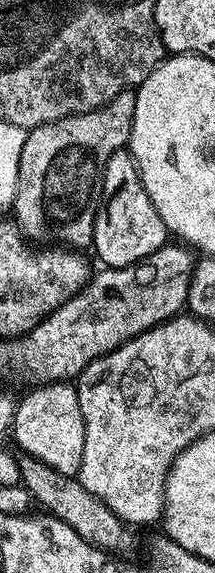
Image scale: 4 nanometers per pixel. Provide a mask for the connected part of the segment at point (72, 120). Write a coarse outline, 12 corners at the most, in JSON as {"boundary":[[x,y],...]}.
{"boundary":[[136,97],[29,130],[20,161],[50,161],[74,141],[106,139],[108,156],[129,144]]}

